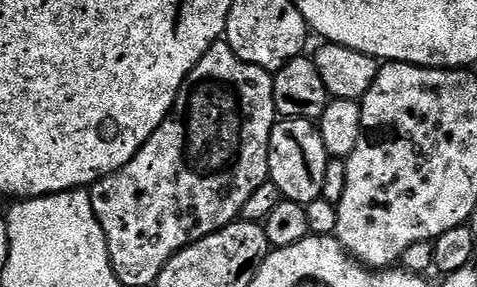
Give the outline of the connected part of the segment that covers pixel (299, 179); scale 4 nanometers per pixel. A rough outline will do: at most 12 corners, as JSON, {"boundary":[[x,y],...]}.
{"boundary":[[281,118],[269,180],[284,199],[322,199],[329,159],[314,121]]}

